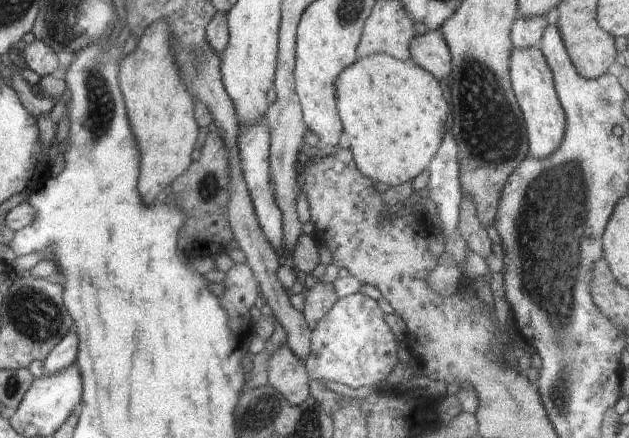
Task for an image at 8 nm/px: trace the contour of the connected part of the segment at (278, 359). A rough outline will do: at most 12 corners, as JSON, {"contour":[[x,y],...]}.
{"contour":[[285,345],[268,362],[268,384],[292,406],[310,396],[304,362]]}

